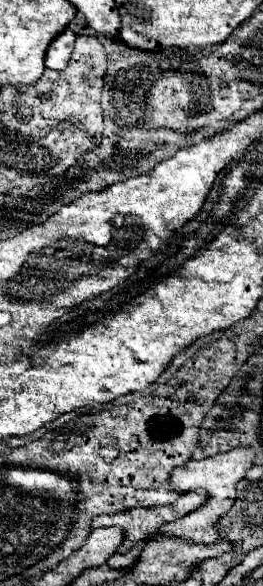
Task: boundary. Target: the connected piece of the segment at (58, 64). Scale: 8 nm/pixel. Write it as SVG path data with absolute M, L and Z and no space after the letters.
M67 28L51 42L51 48L47 50L45 66L51 70L65 70L73 52L73 44L75 44L75 34Z

